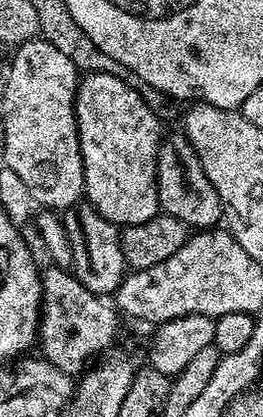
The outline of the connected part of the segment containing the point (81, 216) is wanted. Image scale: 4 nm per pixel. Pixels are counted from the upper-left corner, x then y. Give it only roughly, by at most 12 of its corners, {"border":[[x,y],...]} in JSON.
{"border":[[87,199],[63,210],[71,272],[97,297],[126,276],[121,226]]}

